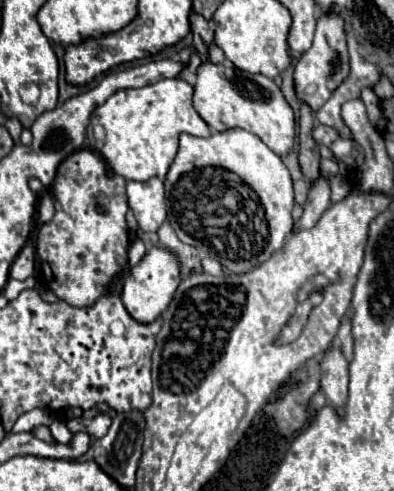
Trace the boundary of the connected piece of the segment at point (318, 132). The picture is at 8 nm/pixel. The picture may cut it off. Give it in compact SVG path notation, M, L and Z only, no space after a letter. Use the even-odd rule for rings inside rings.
M316 125L314 127L314 131L312 131L312 137L314 137L314 141L318 143L318 145L332 145L332 141L336 141L338 139L338 133L336 133L336 129L332 129L332 127L326 127L326 125Z

